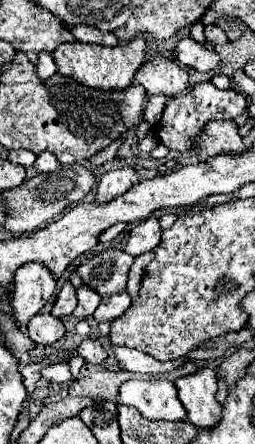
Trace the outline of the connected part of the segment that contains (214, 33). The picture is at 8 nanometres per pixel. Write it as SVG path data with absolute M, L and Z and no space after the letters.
M206 27L206 39L212 43L212 45L224 45L224 43L228 43L228 37L226 37L226 33L220 29L220 27Z

